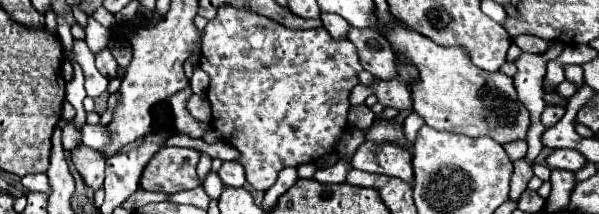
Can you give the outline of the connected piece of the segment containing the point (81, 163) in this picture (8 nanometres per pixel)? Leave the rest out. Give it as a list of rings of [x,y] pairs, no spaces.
[[[82,145],[80,149],[72,151],[72,161],[92,189],[102,189],[102,185],[104,185],[104,157],[98,151]]]

